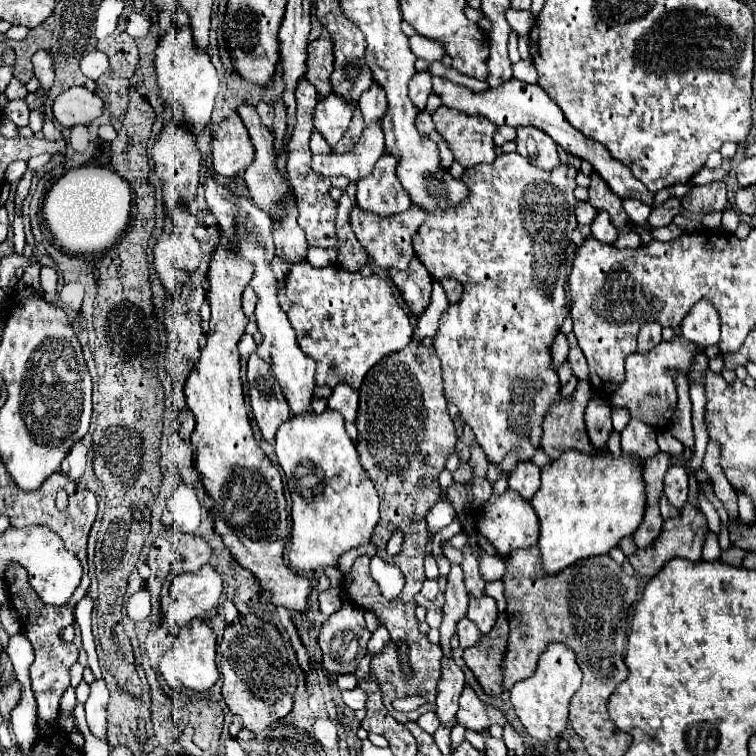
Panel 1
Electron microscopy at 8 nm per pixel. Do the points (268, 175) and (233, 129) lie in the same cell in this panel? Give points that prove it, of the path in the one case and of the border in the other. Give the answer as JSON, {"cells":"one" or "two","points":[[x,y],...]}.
{"cells":"two","points":[[236,112],[241,117],[243,125],[247,128],[255,148],[255,158],[243,175]]}

